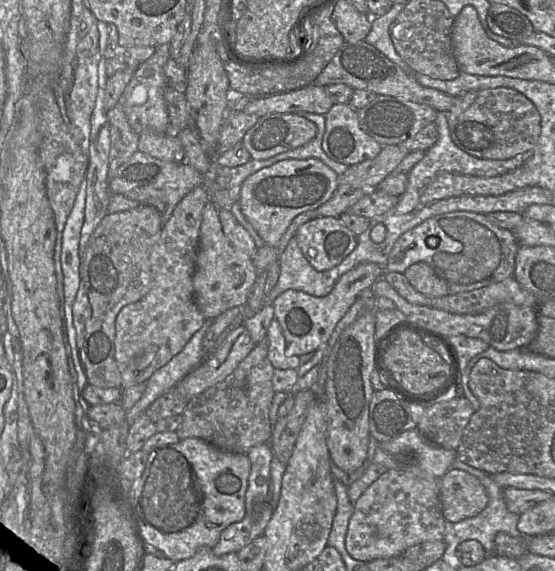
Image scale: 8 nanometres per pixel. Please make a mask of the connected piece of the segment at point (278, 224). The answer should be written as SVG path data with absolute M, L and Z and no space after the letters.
M317 158L279 161L269 167L258 170L244 180L239 198L241 211L265 244L275 246L296 216L315 210L333 196L339 187L337 178L338 175Z

